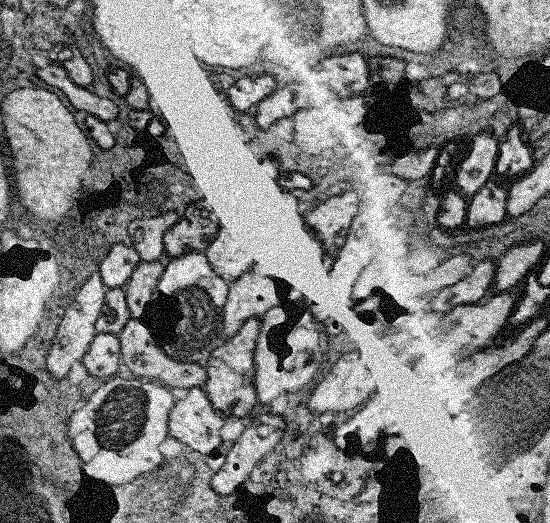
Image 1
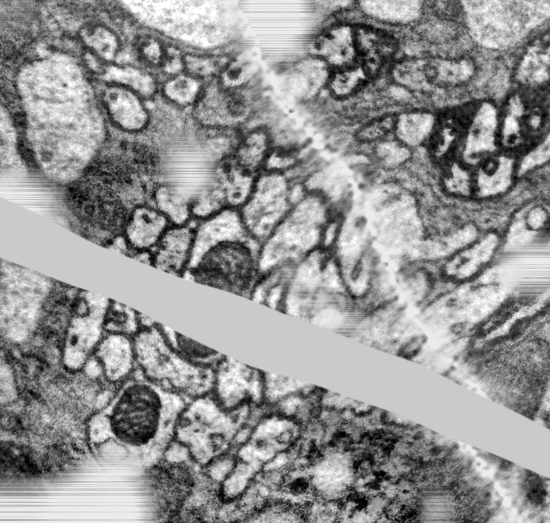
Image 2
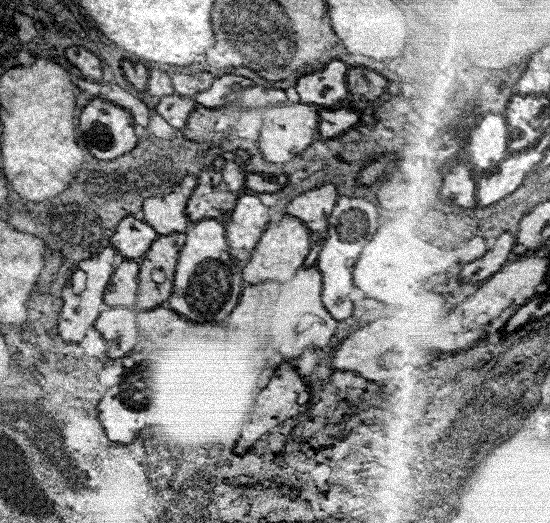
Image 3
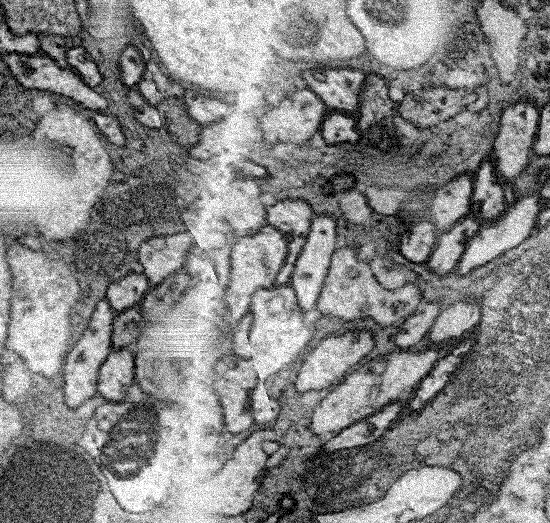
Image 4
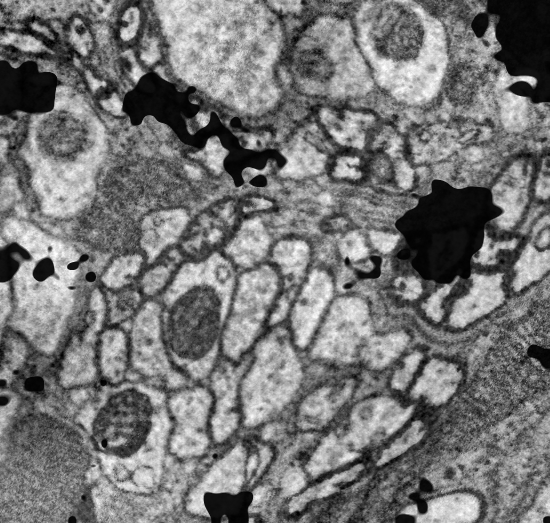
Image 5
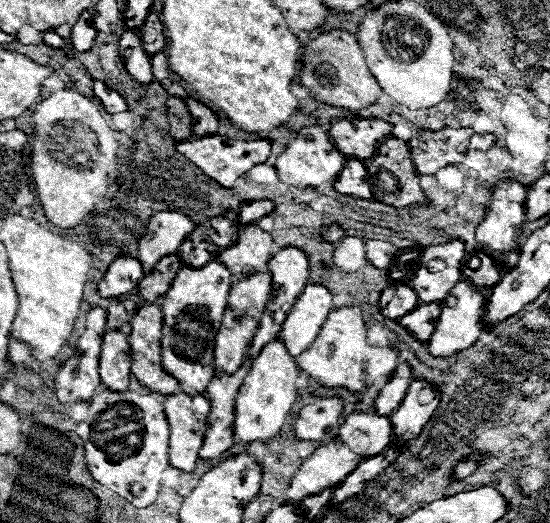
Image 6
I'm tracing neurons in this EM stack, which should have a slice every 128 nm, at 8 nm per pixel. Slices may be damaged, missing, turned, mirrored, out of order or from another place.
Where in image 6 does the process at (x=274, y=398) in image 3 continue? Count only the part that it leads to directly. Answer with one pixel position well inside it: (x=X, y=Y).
(x=212, y=511)

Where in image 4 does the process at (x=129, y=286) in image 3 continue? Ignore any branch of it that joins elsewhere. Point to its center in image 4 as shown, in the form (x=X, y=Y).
(x=127, y=328)

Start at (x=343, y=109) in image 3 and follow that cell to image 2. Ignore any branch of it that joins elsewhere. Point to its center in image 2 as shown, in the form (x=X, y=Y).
(x=342, y=80)

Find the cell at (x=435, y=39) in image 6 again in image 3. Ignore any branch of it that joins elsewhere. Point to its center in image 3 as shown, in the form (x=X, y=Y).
(x=370, y=24)

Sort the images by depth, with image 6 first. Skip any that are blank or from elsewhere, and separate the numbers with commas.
6, 5, 4, 1, 2, 3

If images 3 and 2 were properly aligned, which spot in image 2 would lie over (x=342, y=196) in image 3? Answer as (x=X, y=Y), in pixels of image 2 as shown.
(x=350, y=140)

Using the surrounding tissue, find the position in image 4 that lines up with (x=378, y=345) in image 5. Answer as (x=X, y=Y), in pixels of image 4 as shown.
(x=374, y=317)

